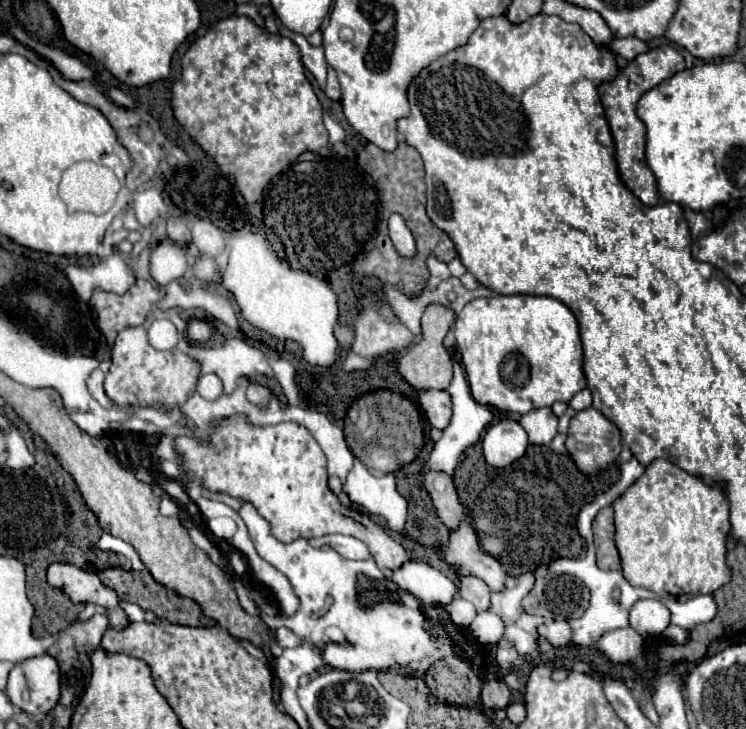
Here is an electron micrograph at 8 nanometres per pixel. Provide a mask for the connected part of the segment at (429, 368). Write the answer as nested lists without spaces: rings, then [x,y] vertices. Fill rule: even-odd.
[[[430,304],[424,310],[422,316],[422,338],[418,344],[410,346],[402,358],[398,360],[398,372],[404,376],[404,380],[416,388],[416,390],[424,390],[424,388],[434,388],[434,390],[446,390],[450,380],[452,380],[452,358],[450,352],[444,348],[444,338],[448,334],[448,330],[452,328],[456,320],[456,314],[452,310],[452,306],[442,306],[442,304]]]

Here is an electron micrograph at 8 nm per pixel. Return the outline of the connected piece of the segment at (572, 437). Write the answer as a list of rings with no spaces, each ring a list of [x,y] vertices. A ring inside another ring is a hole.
[[[594,408],[580,410],[570,420],[566,448],[568,448],[568,452],[570,452],[570,456],[572,456],[574,464],[576,464],[576,468],[582,474],[586,474],[586,476],[598,474],[600,470],[606,470],[612,464],[616,464],[618,454],[620,454],[620,444],[622,444],[622,438],[620,438],[618,428],[608,418],[604,418],[600,412],[596,412]]]

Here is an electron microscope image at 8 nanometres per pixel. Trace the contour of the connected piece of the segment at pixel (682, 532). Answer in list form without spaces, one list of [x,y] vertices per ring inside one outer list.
[[[658,458],[650,462],[644,474],[614,500],[616,520],[616,548],[622,560],[622,572],[630,584],[656,592],[658,596],[684,596],[684,594],[710,594],[730,582],[730,568],[726,564],[726,538],[730,532],[730,502],[726,484],[706,484],[702,478],[692,476]]]

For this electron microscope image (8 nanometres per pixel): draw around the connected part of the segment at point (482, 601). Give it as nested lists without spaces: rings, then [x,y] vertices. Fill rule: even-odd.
[[[460,576],[460,596],[464,600],[470,600],[478,612],[484,612],[490,608],[490,588],[486,582],[482,582],[476,576]]]

